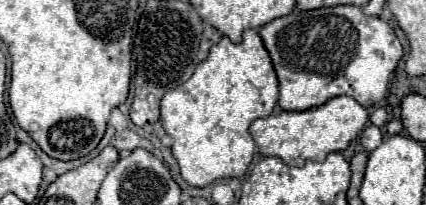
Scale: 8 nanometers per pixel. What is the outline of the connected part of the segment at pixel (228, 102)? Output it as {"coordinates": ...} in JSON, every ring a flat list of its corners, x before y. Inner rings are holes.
{"coordinates":[[247,29,243,33,243,41,237,45,227,37,221,37,221,41,211,49,209,57,195,67,193,77,181,87,167,91,161,99,161,123,167,135,173,139,171,153,179,163,181,177,193,187,207,187,217,179,241,177,255,153,255,141,249,135,249,125,259,117,271,115,277,105,277,97,277,75,259,33,255,29]]}

